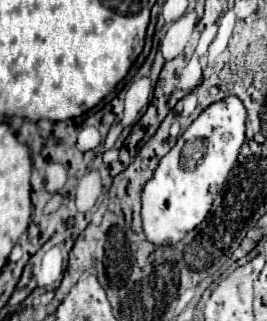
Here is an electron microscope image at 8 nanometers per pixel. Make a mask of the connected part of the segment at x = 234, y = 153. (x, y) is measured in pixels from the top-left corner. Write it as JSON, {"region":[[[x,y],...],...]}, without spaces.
{"region":[[[226,97],[204,109],[186,133],[178,137],[176,145],[160,161],[142,193],[144,235],[150,243],[158,247],[174,245],[206,219],[216,193],[222,189],[238,159],[244,143],[244,123],[246,109],[242,101]]]}

